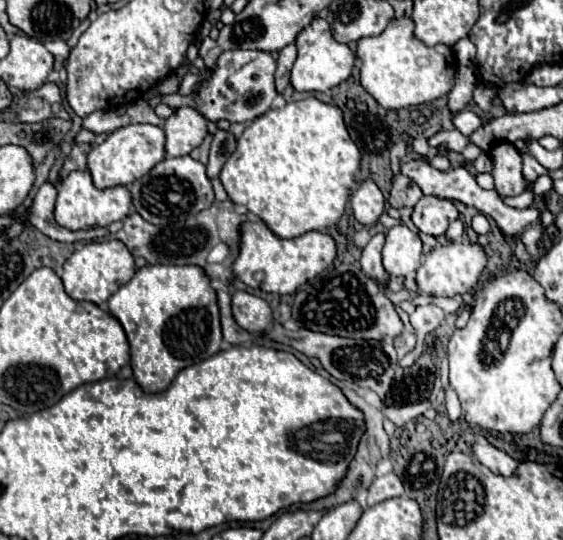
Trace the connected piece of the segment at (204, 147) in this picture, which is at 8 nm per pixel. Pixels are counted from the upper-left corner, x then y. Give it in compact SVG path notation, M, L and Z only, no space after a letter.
M207 134L207 136L211 137L205 137L202 144L196 149L194 149L190 154L190 156L193 157L193 159L200 161L204 165L208 163L211 142L213 139L211 134Z

